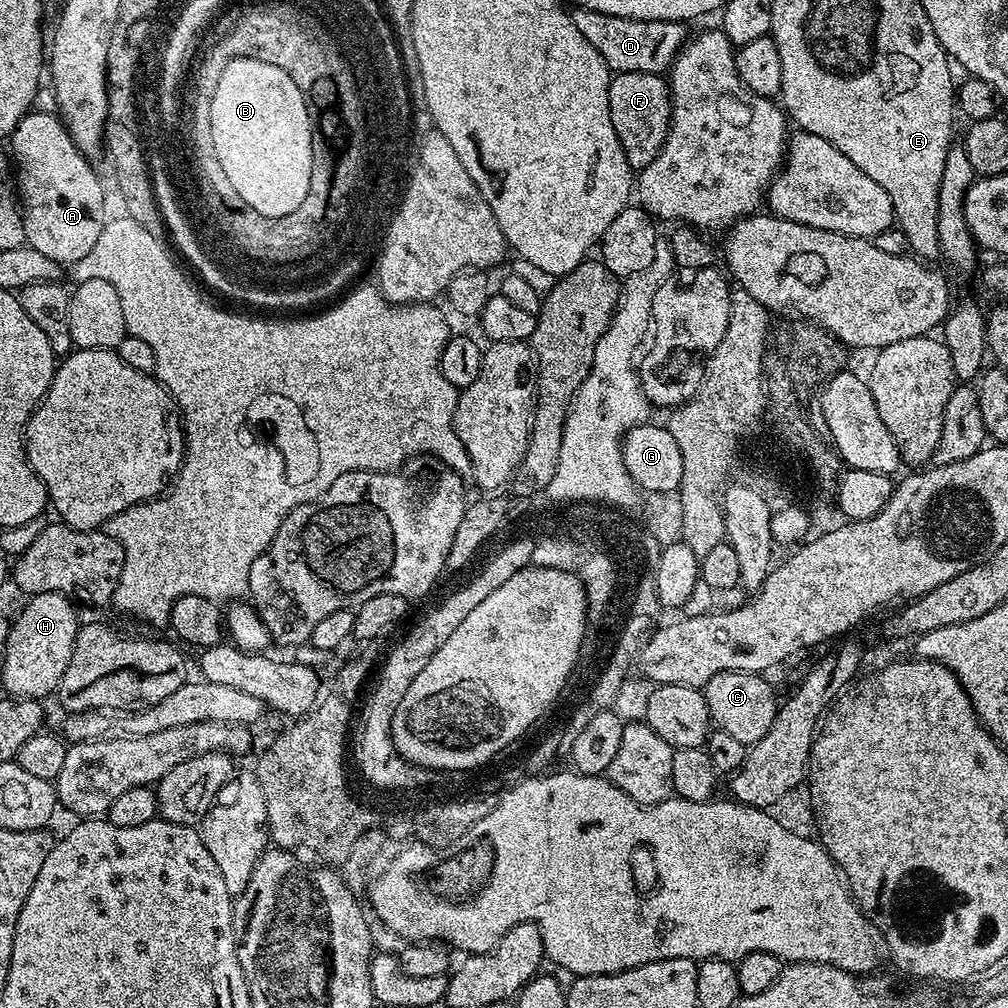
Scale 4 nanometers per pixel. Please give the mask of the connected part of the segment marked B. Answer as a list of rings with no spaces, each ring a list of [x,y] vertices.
[[[254,57],[231,60],[222,70],[213,101],[207,104],[206,116],[210,120],[214,150],[217,151],[222,170],[230,178],[230,186],[234,186],[249,209],[252,207],[260,218],[273,218],[290,214],[301,205],[310,189],[314,165],[314,123],[308,116],[303,93],[285,70],[268,62],[255,60]]]

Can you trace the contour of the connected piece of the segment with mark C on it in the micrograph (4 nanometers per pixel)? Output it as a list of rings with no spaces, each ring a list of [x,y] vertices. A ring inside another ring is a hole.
[[[719,672],[714,674],[712,680],[707,680],[702,686],[704,697],[706,698],[706,706],[712,711],[713,725],[719,731],[731,734],[738,742],[749,746],[759,742],[760,737],[766,734],[766,730],[774,722],[776,717],[776,709],[778,707],[778,699],[776,700],[776,692],[772,688],[768,688],[768,684],[762,678],[759,672]]]

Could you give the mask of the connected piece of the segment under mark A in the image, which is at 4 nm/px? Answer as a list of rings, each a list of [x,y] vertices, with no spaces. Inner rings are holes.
[[[41,110],[29,111],[27,116],[20,119],[12,132],[10,143],[14,176],[18,181],[18,200],[22,205],[24,217],[26,243],[34,250],[39,250],[41,254],[46,254],[46,258],[54,258],[62,266],[71,266],[76,261],[86,258],[86,254],[94,250],[94,242],[98,242],[98,234],[102,234],[106,223],[104,188],[100,185],[95,170],[88,165],[91,164],[89,157],[80,153],[59,115]]]

